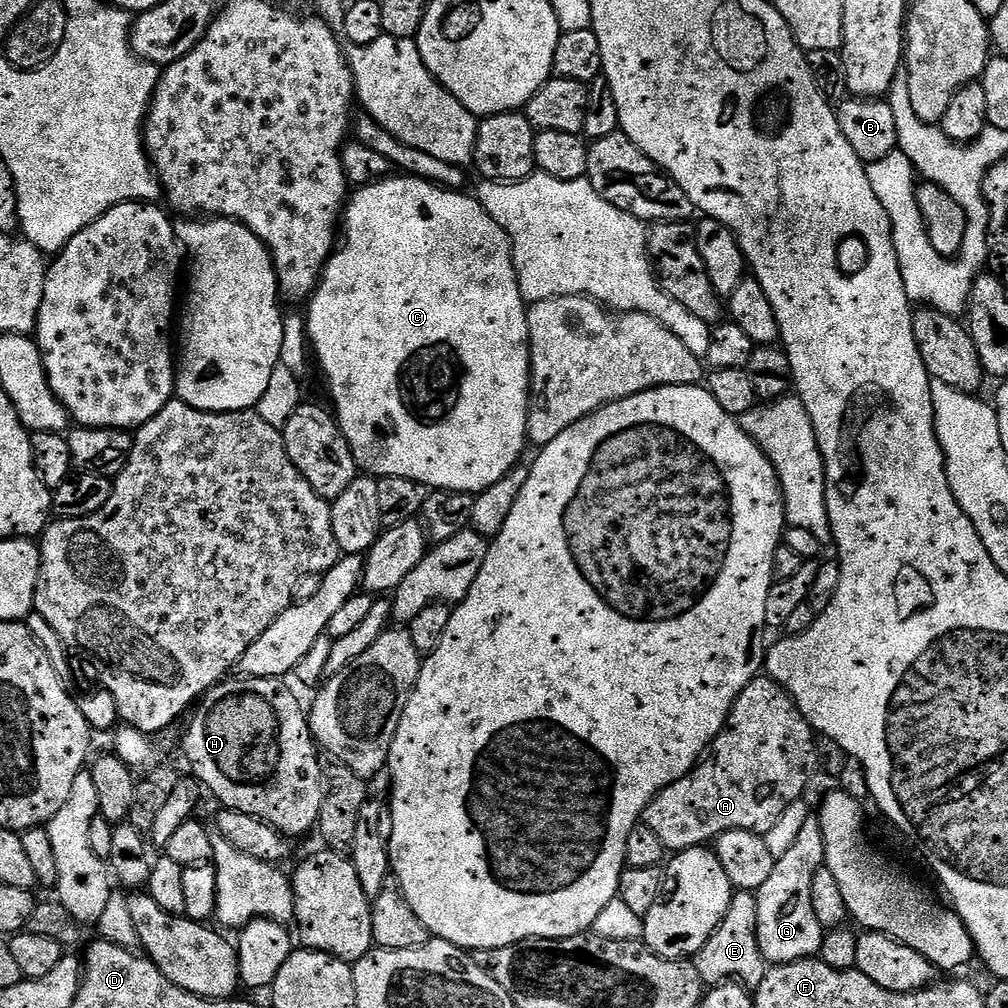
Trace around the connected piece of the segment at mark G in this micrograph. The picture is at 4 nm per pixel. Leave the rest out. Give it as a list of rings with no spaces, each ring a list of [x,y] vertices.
[[[809,818],[798,834],[798,842],[777,856],[774,871],[759,890],[754,893],[758,902],[758,946],[769,965],[789,964],[806,960],[819,953],[824,941],[825,928],[814,914],[814,902],[810,902],[810,886],[814,874],[824,867],[824,839],[819,819]]]

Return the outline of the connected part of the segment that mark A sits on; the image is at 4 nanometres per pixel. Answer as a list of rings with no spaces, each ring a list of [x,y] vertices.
[[[767,674],[751,680],[728,713],[724,728],[712,739],[706,755],[696,767],[690,769],[678,782],[666,786],[646,806],[642,823],[654,830],[662,846],[669,853],[685,852],[691,848],[711,845],[726,830],[750,830],[766,833],[790,802],[805,795],[812,771],[817,771],[816,742],[818,736],[800,713],[788,691]]]

